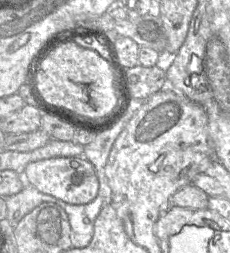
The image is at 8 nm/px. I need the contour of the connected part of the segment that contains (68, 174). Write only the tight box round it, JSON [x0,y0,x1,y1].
[24,156,99,204]

